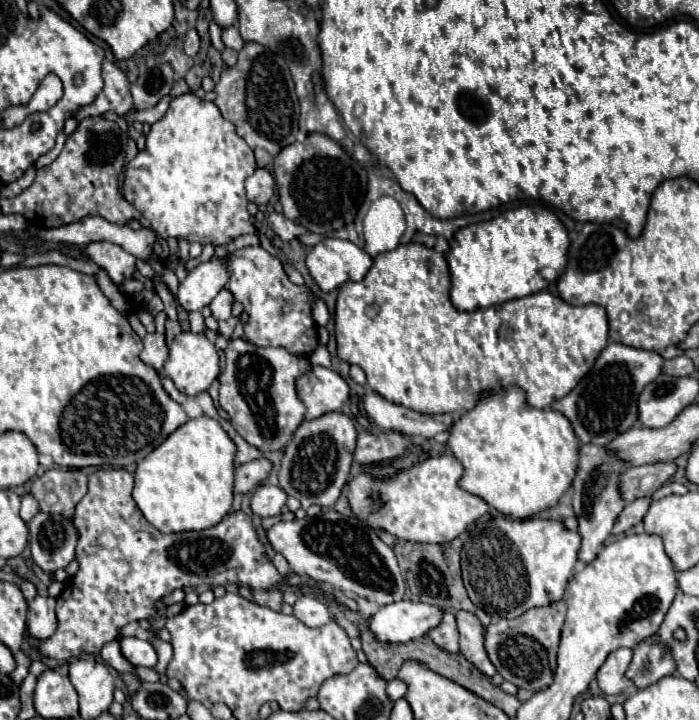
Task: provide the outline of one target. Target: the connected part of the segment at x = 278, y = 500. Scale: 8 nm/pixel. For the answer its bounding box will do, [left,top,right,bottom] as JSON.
[250,485,288,517]

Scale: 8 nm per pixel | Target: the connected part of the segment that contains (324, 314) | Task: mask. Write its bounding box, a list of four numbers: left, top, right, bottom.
[312,295,330,325]

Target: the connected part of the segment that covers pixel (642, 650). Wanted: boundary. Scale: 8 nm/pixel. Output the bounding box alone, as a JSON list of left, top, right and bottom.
[628,639,676,689]

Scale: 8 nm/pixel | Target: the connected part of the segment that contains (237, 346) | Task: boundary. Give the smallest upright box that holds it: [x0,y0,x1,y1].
[220,339,308,451]

